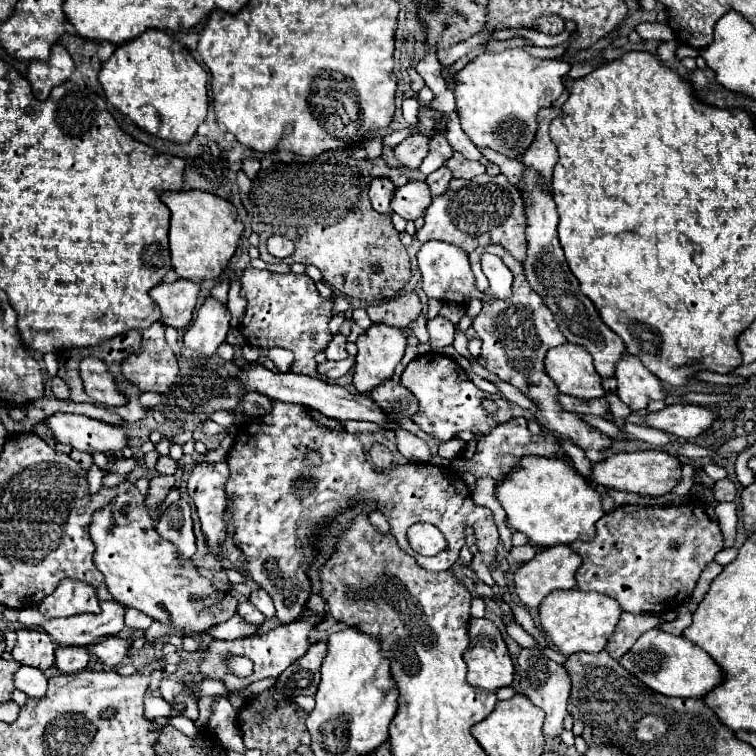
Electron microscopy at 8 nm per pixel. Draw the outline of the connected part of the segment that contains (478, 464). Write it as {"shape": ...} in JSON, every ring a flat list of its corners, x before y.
{"shape":[[512,417,506,423,498,423,488,435,474,435,474,439,462,451,462,455,454,461,454,469,458,473,472,473,476,479,488,475,494,481,502,481,504,475,510,473,512,467,516,467,522,457,528,457,528,455,552,457,560,449,562,447,558,445,558,439,554,435,550,435,550,433,532,435,526,427,524,417]]}

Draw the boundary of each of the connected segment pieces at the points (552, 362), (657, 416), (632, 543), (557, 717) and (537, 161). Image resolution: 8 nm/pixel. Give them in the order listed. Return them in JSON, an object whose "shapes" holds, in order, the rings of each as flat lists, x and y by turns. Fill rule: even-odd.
{"shapes":[[[564,343,546,353,544,359,546,373,558,385,560,393,578,397,578,399,596,399,604,397,602,377,596,375,592,357,584,347]],[[668,405,658,413,650,413,646,417,648,427,660,429,664,433,672,433,684,439,698,437,708,431,716,421,716,413,708,407,700,405]],[[694,501,680,507,624,505,596,523,594,539,570,543,570,549,584,559,576,573,578,589,612,595,628,613,658,615,674,611,690,597,704,565,724,549,724,539,718,523],[672,541,680,547,670,549]],[[520,649,518,653,518,665,520,665,520,689,522,693,536,705,540,707,544,713,546,713,546,719,544,719,544,735,548,739,554,739,560,735,560,731,564,729,562,727,562,721,564,717,568,715,566,711,566,703,568,703,568,697,570,697,570,679,568,679,568,673,564,669,564,665,558,665,556,661,548,659,540,649]],[[548,107,548,109,542,109,538,113,536,139,532,141,532,145,528,147,528,151,524,153,524,159,522,159,522,163,526,167,534,167,544,177,546,185,550,185,552,169,556,165,556,159,558,159,556,145,550,139,550,123,552,123,552,119,556,119,560,115,562,115,560,107]]]}

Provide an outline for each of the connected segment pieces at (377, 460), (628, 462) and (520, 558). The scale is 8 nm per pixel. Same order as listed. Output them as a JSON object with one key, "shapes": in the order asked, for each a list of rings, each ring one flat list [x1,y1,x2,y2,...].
{"shapes":[[[380,443,372,445,372,449,370,449,370,457,372,457,376,469,388,469,390,463,392,463,392,453,390,453,384,445,380,445]],[[654,449,638,453,618,453,592,467,592,483,640,495,666,495,680,483,680,479,682,479,682,461,678,457]],[[524,545,524,547,512,547,512,551,510,551,510,557,514,559,514,563,518,563,518,565,522,565,522,563,526,563,526,561,530,561,536,553,538,553,538,549,540,547,536,547,536,545]]]}

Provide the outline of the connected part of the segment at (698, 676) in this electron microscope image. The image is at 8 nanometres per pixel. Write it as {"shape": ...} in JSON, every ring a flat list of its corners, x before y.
{"shape":[[660,627,642,633,642,637,632,645,632,649,620,659,622,667,636,675,646,687,666,695,666,697,706,697,724,679,720,665,698,645,686,637,676,637]]}

